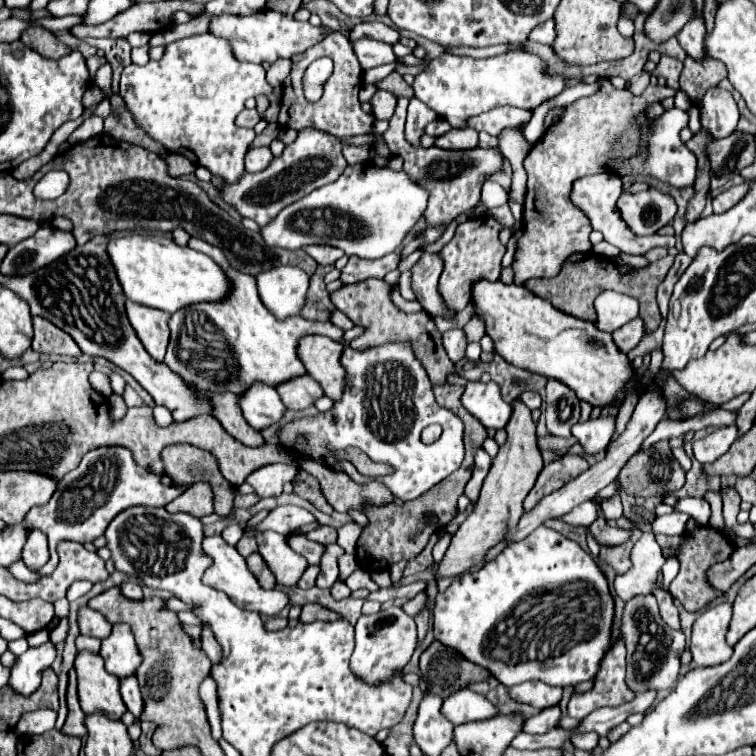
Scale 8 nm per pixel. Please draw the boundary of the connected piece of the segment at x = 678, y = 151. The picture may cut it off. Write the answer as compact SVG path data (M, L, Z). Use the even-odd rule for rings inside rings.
M678 108L666 110L660 118L648 118L646 114L638 114L634 118L634 124L640 134L640 148L624 164L616 164L614 172L620 178L624 178L624 176L652 176L660 182L674 186L674 188L692 186L696 180L696 156L680 140L680 130L686 126L686 118L688 118L686 112L682 112Z

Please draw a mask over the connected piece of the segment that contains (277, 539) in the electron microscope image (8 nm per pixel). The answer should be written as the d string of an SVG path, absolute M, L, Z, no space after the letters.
M260 532L260 536L256 536L256 542L260 556L274 572L278 584L292 586L300 580L308 564L302 556L298 556L292 548L288 548L286 536L280 536L278 532Z

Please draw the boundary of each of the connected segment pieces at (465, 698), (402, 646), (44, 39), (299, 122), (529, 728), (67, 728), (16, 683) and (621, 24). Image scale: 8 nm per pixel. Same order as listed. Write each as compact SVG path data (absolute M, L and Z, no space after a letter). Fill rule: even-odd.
M462 688L460 692L454 692L448 696L442 704L442 714L452 724L464 724L464 722L476 722L496 716L496 708L486 700L486 696L472 692L470 688Z
M390 606L372 616L360 616L356 622L356 648L350 660L352 672L370 682L384 682L394 670L406 666L416 648L416 624L414 618L406 616L400 606Z
M28 28L24 34L22 34L22 38L20 38L26 46L30 46L30 48L34 48L38 54L42 54L44 58L54 58L54 60L58 60L58 58L62 58L62 56L66 56L68 52L70 52L70 48L68 46L64 46L52 32L48 32L48 30L44 30L44 28Z
M332 32L330 36L326 36L320 44L312 46L308 52L296 54L292 56L292 70L284 82L282 88L282 104L280 104L280 114L278 114L278 124L282 128L294 128L294 130L304 130L304 128L316 128L322 132L328 132L332 136L352 136L352 134L370 134L372 132L372 122L374 116L366 114L360 108L358 102L358 90L362 86L362 68L356 60L356 54L352 52L352 44L346 36L342 36L340 32ZM320 56L328 56L334 60L334 72L328 78L328 82L324 84L324 94L318 102L308 102L304 96L304 84L302 84L302 76L306 72L306 68L312 64L314 58Z
M552 706L552 708L544 708L544 712L538 712L536 716L528 718L526 720L526 726L524 726L524 732L530 732L530 734L544 734L548 730L552 730L558 720L560 720L560 706Z
M72 668L68 672L70 676L70 682L68 682L68 718L66 718L66 724L62 728L62 732L70 734L70 736L84 736L86 734L86 728L84 728L84 718L86 714L82 712L80 704L78 704L78 692L76 692L76 670Z
M48 640L42 646L28 648L22 656L18 656L16 664L10 670L10 686L22 696L32 694L40 686L42 670L46 670L56 658L56 646Z
M621 7L617 28L623 36L632 37L634 34L634 22L629 18L626 18L623 12L624 11L622 10L622 7Z

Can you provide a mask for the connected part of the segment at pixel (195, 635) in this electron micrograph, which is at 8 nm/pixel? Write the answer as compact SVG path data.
M182 624L182 628L192 638L192 646L196 650L200 650L200 646L202 646L202 628L200 626L188 626L188 624Z

